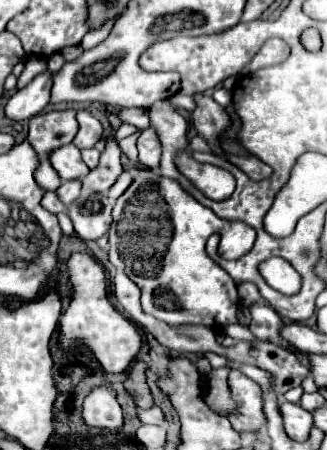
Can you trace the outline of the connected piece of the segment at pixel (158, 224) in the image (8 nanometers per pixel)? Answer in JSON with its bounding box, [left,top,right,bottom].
[110,169,240,331]

